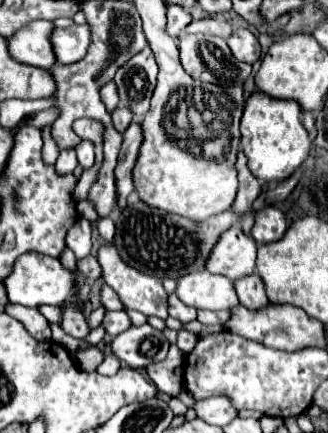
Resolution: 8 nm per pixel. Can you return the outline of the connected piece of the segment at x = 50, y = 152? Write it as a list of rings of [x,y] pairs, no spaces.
[[[45,125],[41,131],[43,131],[43,141],[45,141],[45,145],[43,145],[43,161],[53,165],[57,161],[57,157],[59,157],[59,147],[55,145],[55,141],[51,137],[51,125]]]

